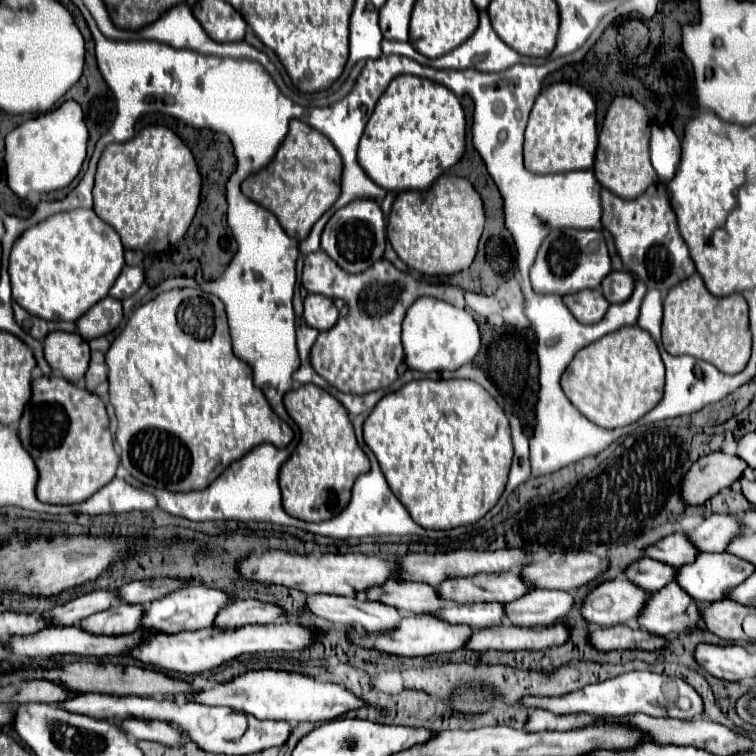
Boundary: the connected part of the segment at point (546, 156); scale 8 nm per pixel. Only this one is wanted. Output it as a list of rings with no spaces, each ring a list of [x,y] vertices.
[[[557,82],[545,88],[531,110],[529,124],[525,130],[523,158],[525,168],[537,174],[549,172],[569,172],[585,170],[593,166],[597,148],[597,122],[595,122],[595,102],[577,84]]]

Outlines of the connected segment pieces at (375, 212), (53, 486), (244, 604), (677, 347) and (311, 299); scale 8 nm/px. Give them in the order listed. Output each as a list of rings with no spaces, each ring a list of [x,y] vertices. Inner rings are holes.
[[[355,200],[343,208],[339,208],[323,228],[321,234],[321,250],[329,254],[343,270],[347,272],[363,272],[385,252],[385,216],[375,200]]]
[[[39,376],[31,382],[31,398],[21,414],[17,434],[37,466],[39,482],[35,496],[45,504],[85,502],[111,482],[119,466],[105,404],[97,394],[61,376]]]
[[[235,600],[215,616],[215,628],[237,630],[247,624],[269,624],[269,622],[285,622],[285,614],[281,608],[273,604],[265,604],[259,600]]]
[[[699,274],[673,286],[663,300],[663,346],[673,356],[693,356],[707,360],[723,374],[737,374],[745,368],[751,354],[751,332],[747,318],[747,302],[741,294],[713,298]]]
[[[309,294],[303,300],[303,308],[305,308],[303,310],[305,324],[311,328],[317,328],[317,330],[331,328],[339,316],[333,300],[327,296],[321,296],[321,294]]]

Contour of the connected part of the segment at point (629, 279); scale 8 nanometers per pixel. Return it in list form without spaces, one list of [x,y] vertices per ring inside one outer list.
[[[609,272],[601,282],[603,296],[609,304],[625,302],[633,292],[633,276],[629,272]]]

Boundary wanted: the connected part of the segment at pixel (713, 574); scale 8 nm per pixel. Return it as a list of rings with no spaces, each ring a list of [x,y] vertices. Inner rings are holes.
[[[699,554],[695,562],[675,570],[675,582],[695,598],[695,602],[715,602],[721,600],[727,588],[737,586],[755,570],[753,564],[723,554]]]

